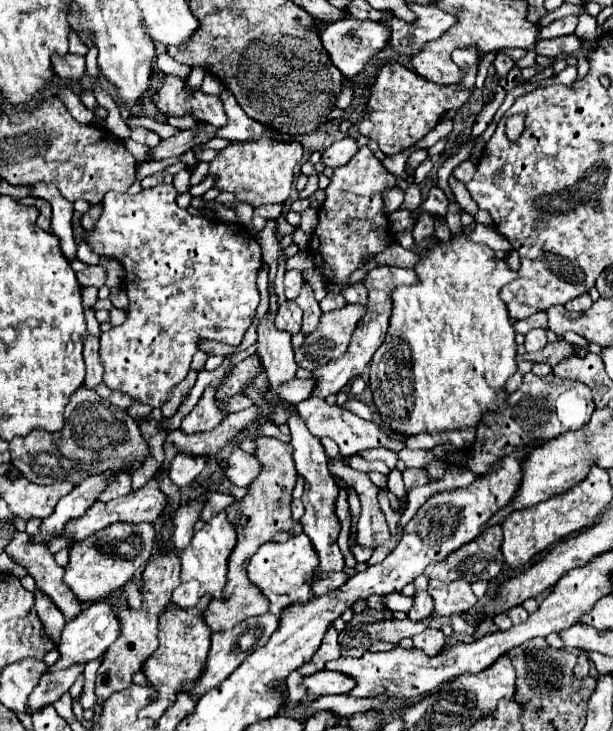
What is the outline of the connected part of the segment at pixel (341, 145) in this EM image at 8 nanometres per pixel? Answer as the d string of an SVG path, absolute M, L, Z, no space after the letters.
M345 137L341 141L335 141L329 149L323 151L323 163L327 167L339 167L339 165L345 165L351 161L351 157L357 153L359 145L357 145L357 139L355 137Z

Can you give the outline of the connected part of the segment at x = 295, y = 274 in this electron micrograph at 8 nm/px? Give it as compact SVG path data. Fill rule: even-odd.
M293 269L293 271L287 271L285 273L285 297L289 301L293 301L301 293L303 285L305 285L305 279L303 279L301 271L295 271Z

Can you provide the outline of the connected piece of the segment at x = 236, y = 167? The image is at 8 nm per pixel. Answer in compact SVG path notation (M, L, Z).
M259 139L245 143L229 143L211 161L209 175L217 175L217 189L235 193L239 201L245 201L251 207L259 207L265 203L285 203L293 187L295 167L301 163L303 153L305 151L299 141L279 143L271 139Z

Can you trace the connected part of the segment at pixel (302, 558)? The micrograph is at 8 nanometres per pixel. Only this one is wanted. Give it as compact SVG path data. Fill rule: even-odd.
M301 533L285 543L263 543L259 551L251 557L247 571L253 585L257 585L271 601L269 611L281 619L283 609L295 603L307 603L311 599L311 579L313 571L319 567L319 555L313 549L311 539Z

